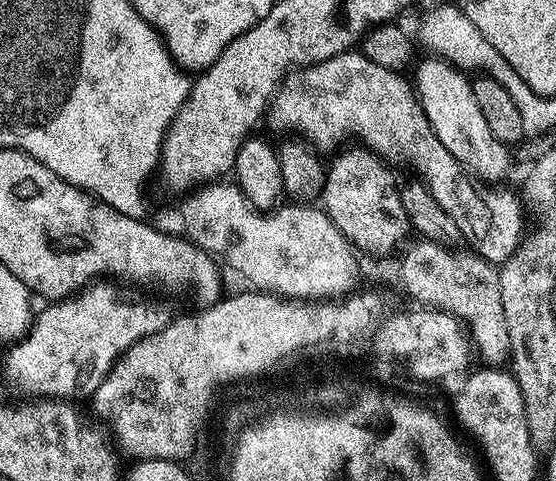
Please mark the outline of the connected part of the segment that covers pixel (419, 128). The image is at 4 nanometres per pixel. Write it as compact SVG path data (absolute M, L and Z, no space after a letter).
M362 51L342 52L292 71L270 101L265 120L277 131L287 132L283 134L290 134L323 154L342 149L351 139L392 166L404 164L412 168L433 198L441 202L441 210L457 222L464 241L471 243L470 251L490 264L504 264L524 235L525 212L520 201L495 200L490 204L482 200L471 185L472 177L433 134L412 81L406 75L377 66Z

